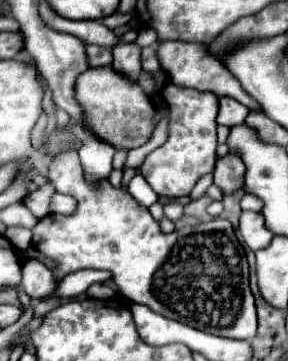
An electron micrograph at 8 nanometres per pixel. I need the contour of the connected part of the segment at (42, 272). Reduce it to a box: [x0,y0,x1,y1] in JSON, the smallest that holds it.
[21,259,57,299]

